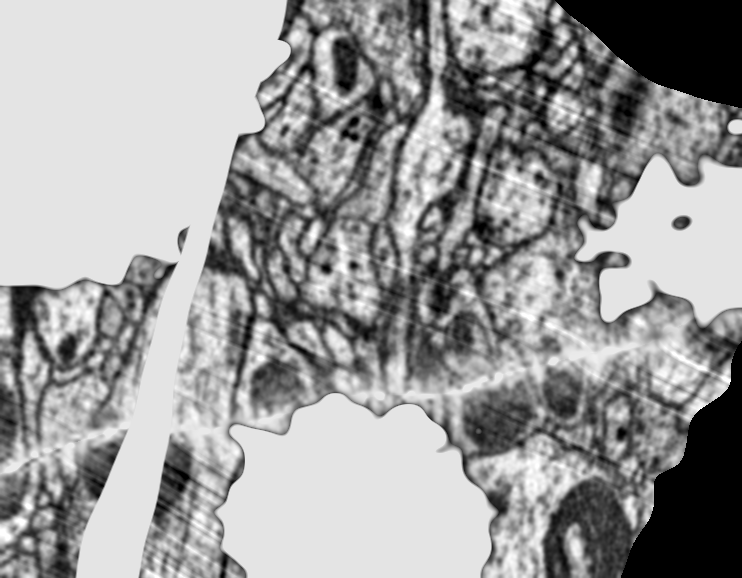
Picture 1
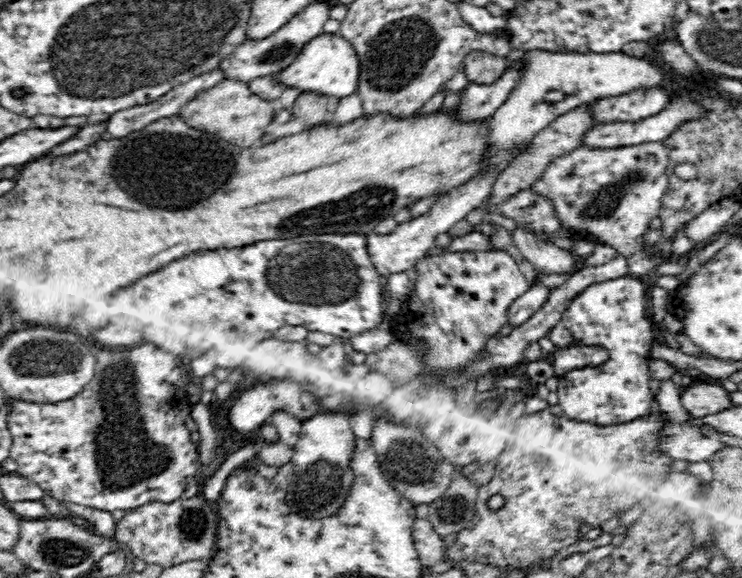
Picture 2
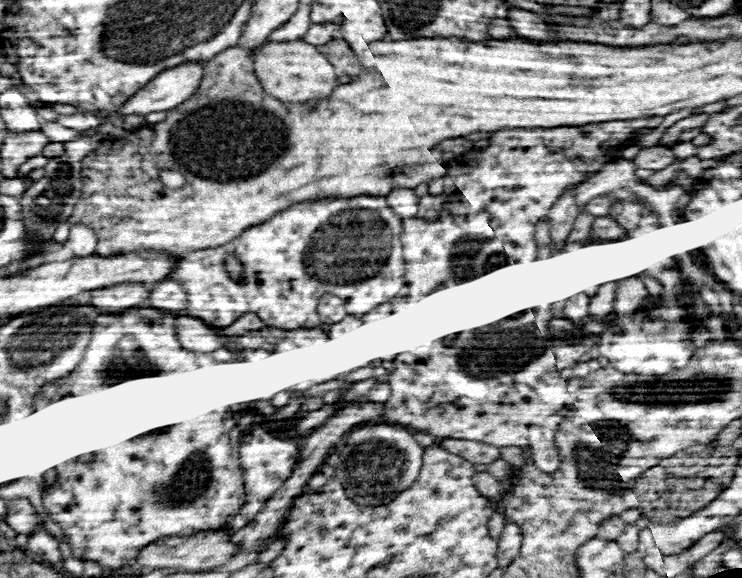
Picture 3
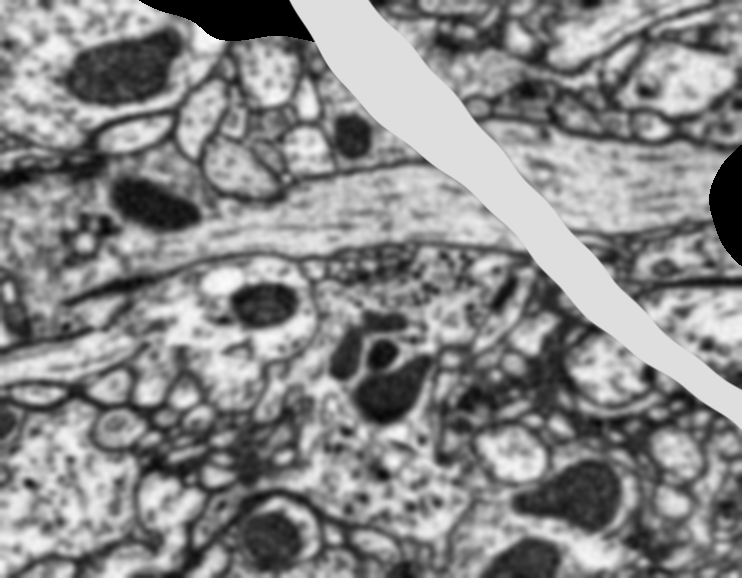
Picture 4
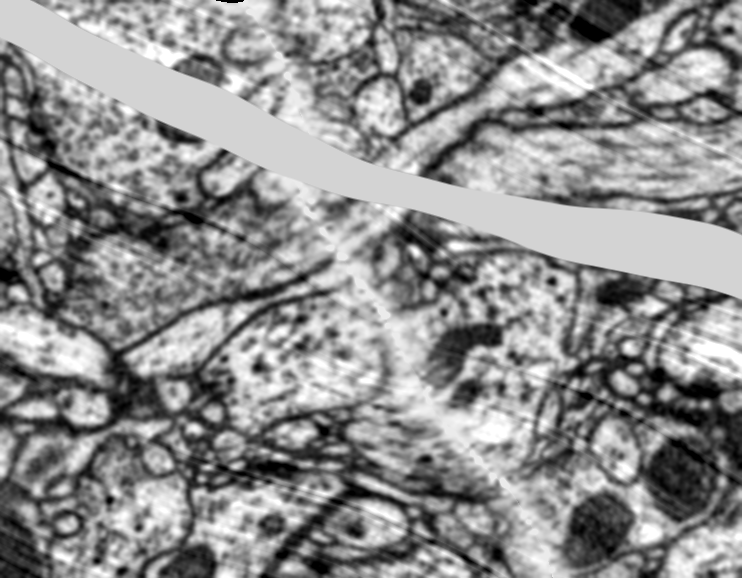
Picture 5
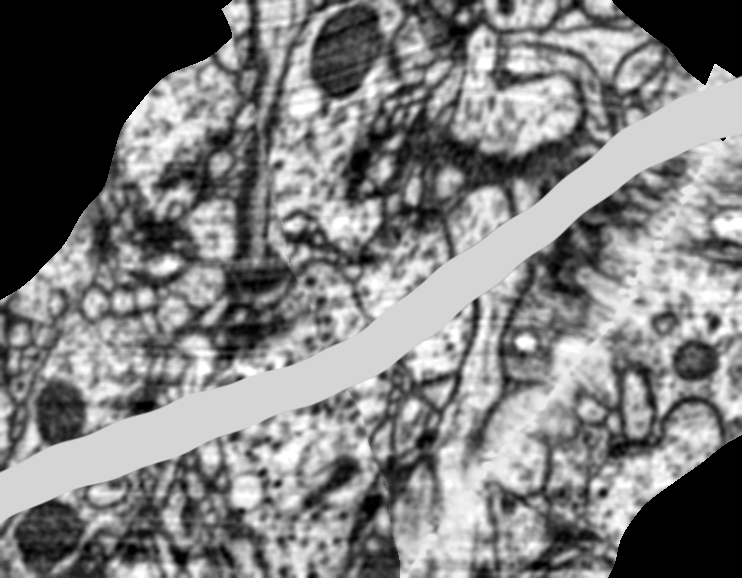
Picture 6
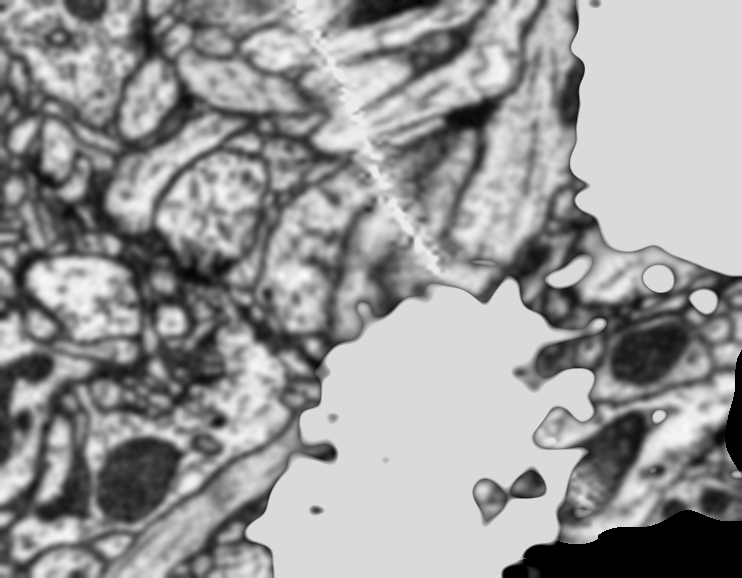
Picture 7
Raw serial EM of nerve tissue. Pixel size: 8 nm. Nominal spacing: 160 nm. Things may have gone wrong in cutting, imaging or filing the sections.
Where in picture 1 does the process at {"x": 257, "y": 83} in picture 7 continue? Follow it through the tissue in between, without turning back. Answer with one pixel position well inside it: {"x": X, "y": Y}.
{"x": 65, "y": 409}

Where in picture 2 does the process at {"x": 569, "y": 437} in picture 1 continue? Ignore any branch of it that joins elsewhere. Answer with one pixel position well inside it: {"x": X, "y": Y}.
{"x": 430, "y": 546}

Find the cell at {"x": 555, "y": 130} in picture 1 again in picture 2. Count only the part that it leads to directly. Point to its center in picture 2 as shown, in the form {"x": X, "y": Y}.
{"x": 703, "y": 400}

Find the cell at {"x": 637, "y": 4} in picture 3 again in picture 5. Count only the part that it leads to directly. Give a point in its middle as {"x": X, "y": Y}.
{"x": 679, "y": 38}

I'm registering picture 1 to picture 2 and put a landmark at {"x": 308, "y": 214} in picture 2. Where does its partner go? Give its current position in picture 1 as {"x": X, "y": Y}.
{"x": 219, "y": 361}

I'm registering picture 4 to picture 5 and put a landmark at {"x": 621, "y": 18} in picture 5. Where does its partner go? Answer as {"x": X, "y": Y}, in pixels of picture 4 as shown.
{"x": 576, "y": 12}

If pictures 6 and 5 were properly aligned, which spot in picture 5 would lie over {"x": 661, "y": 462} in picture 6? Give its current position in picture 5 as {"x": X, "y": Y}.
{"x": 279, "y": 14}

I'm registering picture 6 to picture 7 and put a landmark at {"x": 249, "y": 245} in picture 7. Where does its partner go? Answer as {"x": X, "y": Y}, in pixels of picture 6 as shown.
{"x": 372, "y": 294}

